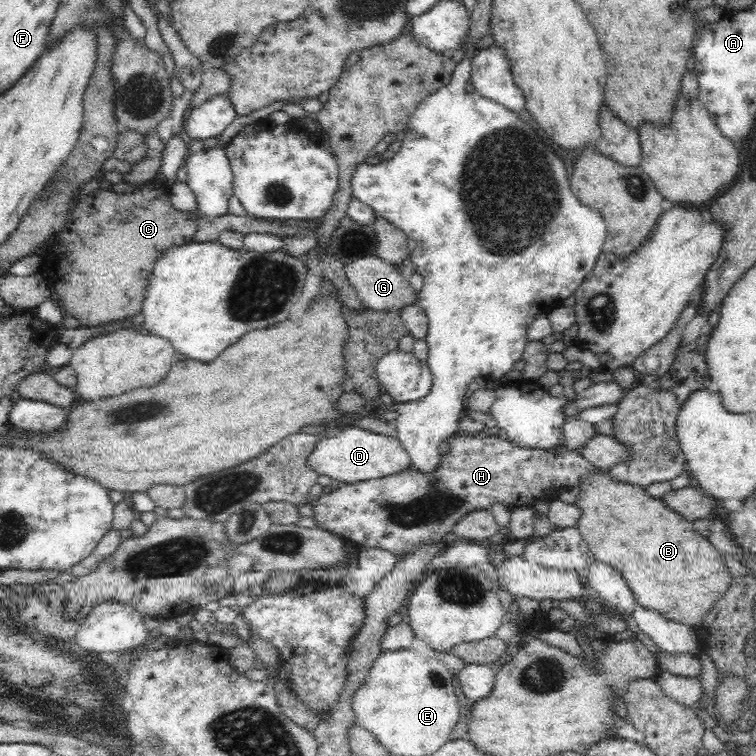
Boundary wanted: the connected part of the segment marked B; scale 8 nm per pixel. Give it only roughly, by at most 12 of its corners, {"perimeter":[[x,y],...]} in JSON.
{"perimeter":[[585,476],[576,528],[635,603],[696,629],[733,580],[642,487]]}

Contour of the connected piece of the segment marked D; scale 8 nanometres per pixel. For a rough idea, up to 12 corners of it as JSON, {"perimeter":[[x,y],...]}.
{"perimeter":[[349,425],[306,465],[354,484],[408,468],[397,436]]}

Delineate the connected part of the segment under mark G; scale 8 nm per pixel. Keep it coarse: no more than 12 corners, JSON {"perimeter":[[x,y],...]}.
{"perimeter":[[379,256],[342,262],[371,311],[418,299],[407,276]]}

